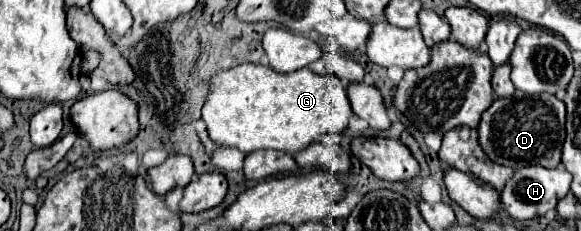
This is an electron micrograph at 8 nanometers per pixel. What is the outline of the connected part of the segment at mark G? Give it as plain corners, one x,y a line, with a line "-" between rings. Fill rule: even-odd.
238,64
228,70
220,70
210,78
206,104
202,108
202,120
208,126
208,134
214,142
234,146
244,154
254,150
284,150
288,154
296,154
306,148
310,142
320,140
326,132
342,132
348,128
348,120
352,116
352,108
346,96
346,86
336,78
336,74
328,72
324,76
314,74
310,68
300,68
290,74
274,72
264,64

